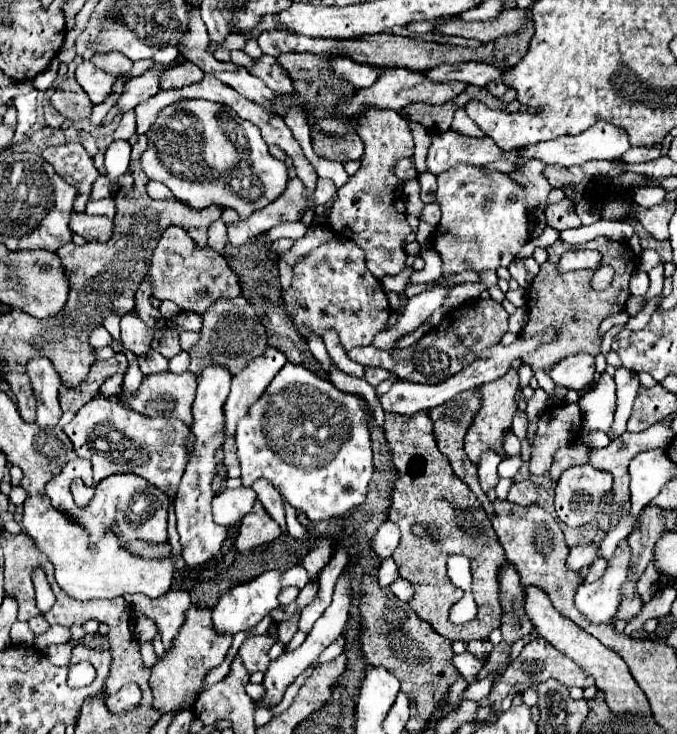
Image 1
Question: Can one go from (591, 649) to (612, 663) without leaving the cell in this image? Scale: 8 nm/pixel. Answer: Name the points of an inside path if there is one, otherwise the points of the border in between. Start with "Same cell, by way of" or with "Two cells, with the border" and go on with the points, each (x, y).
Same cell, by way of (601, 661)

